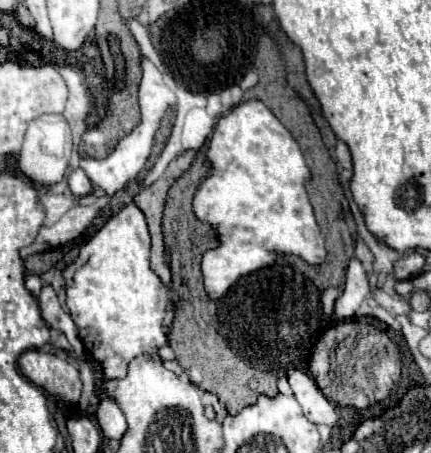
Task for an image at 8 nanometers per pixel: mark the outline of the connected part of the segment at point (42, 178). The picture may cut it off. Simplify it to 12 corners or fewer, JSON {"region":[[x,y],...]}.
{"region":[[63,115],[31,121],[19,169],[37,185],[67,173],[71,127]]}

